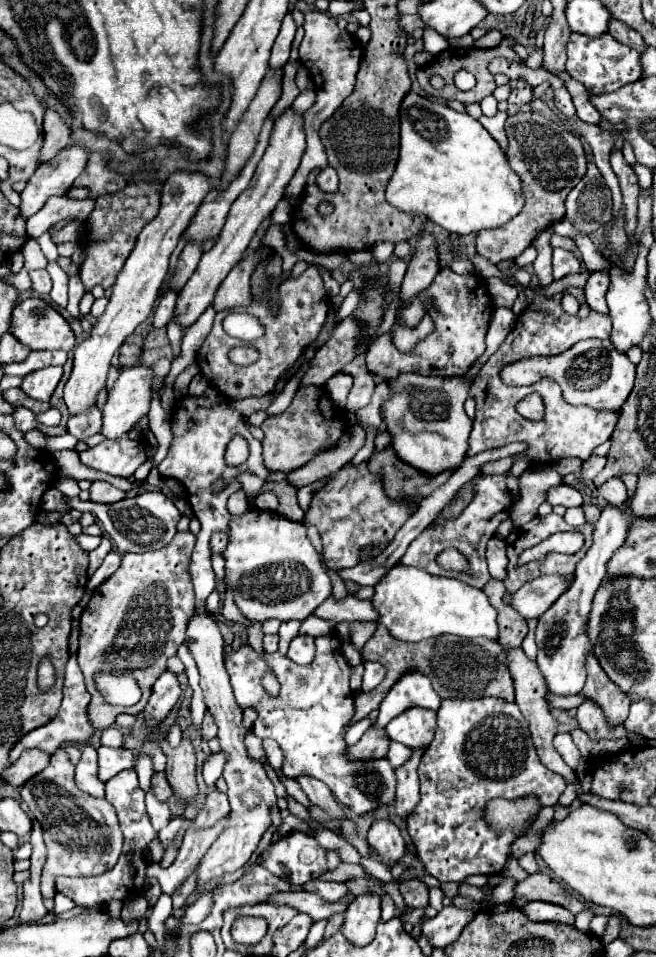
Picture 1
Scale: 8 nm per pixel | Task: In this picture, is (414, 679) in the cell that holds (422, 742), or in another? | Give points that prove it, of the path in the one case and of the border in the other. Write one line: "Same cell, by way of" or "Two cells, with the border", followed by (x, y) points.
Two cells, with the border (384, 732), (390, 720), (409, 707), (421, 706), (437, 711)

